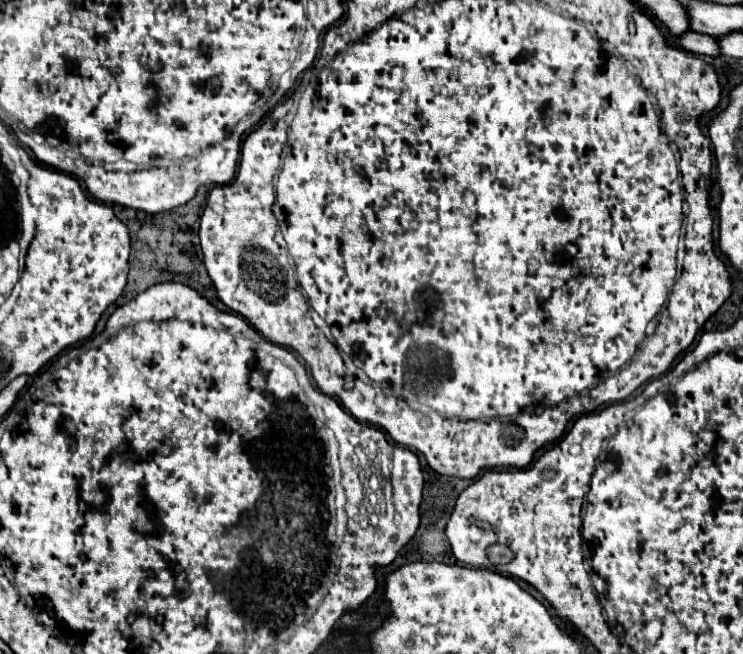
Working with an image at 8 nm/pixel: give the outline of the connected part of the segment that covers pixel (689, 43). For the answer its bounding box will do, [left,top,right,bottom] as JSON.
[677,32,721,56]

